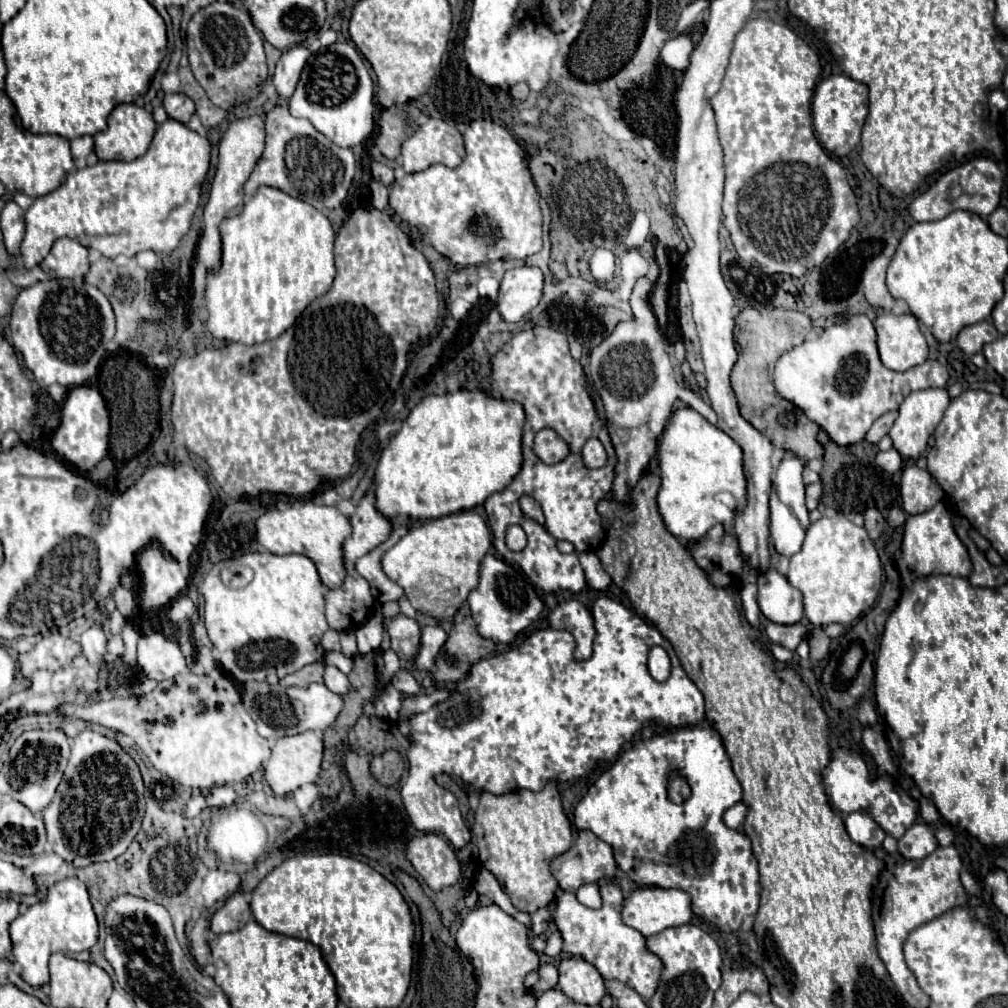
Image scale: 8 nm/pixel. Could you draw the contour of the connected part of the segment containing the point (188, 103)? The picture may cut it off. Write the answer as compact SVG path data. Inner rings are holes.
M167 93L163 99L163 107L167 115L179 123L187 123L195 113L195 103L181 93Z

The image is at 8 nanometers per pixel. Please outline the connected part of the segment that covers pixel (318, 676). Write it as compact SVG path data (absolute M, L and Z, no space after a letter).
M311 663L311 665L305 665L303 669L299 669L299 671L291 673L291 675L287 675L287 677L283 677L279 683L283 687L293 687L293 685L305 687L305 685L315 683L315 681L323 683L323 669L325 669L323 663Z

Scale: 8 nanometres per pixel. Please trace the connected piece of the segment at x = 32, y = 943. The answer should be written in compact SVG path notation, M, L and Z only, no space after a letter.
M65 877L57 881L47 889L47 895L39 903L29 907L11 923L9 933L15 961L23 967L21 977L35 989L49 983L47 961L51 953L81 953L99 941L99 923L91 907L85 883L77 877Z

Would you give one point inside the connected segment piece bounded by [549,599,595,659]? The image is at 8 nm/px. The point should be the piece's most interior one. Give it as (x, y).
(572, 616)

